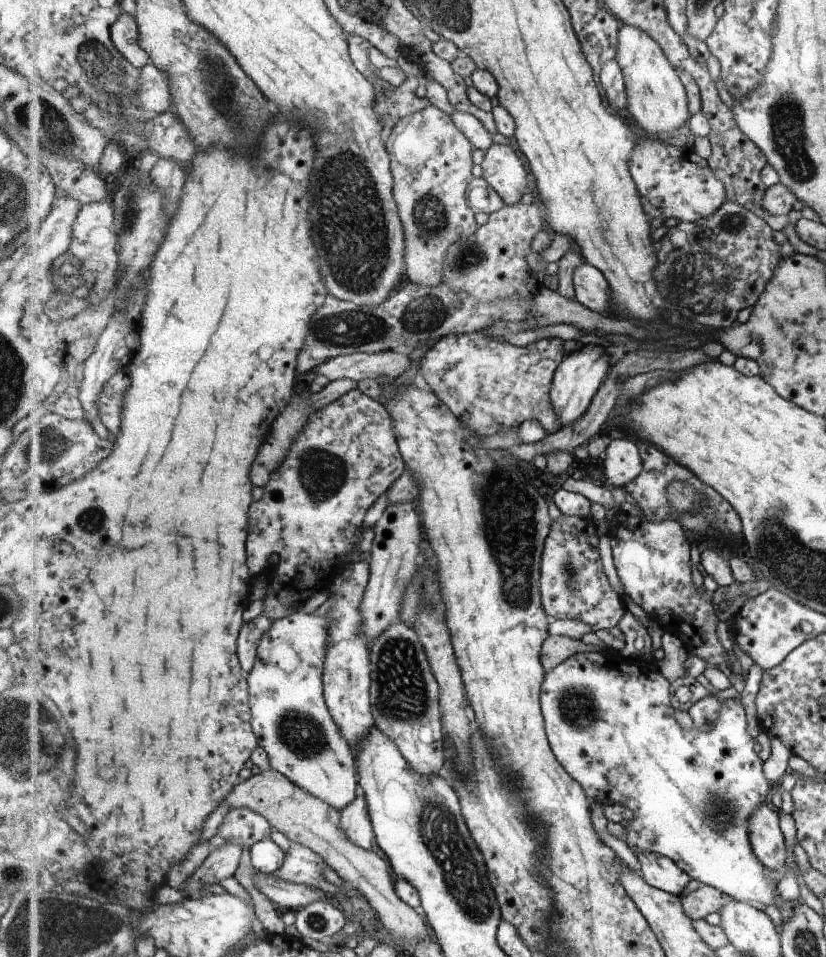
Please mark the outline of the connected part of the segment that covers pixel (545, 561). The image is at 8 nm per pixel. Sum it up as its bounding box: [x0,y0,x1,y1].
[540,516,629,632]

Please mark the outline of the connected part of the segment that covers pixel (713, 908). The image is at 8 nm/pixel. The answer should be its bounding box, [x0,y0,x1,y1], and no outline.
[682,885,733,920]

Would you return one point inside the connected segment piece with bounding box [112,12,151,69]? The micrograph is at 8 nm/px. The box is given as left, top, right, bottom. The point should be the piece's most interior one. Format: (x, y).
(126, 33)

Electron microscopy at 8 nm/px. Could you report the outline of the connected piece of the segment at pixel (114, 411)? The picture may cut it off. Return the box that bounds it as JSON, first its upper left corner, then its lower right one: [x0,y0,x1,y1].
[98,370,130,436]

